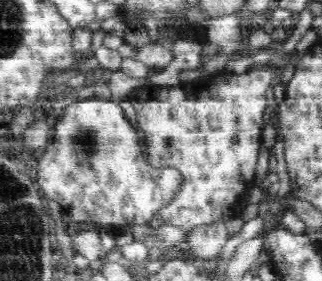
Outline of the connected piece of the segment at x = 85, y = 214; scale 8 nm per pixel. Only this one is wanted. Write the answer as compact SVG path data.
M105 94L105 97L103 97L103 95L97 97L79 97L78 100L65 107L65 109L63 109L63 116L60 120L57 120L53 127L50 142L46 146L43 156L39 158L36 163L29 165L29 169L32 173L33 169L37 171L37 173L33 173L34 179L37 179L35 182L48 203L59 205L59 209L61 209L67 217L71 217L73 221L91 221L97 228L106 230L114 236L131 232L130 228L133 225L149 224L153 217L158 217L158 213L163 207L167 207L167 205L175 199L175 195L179 195L179 191L181 191L181 187L183 187L183 176L178 172L172 171L166 174L147 164L140 132L131 126L121 106L119 106L118 103L113 103L108 97L108 94Z

